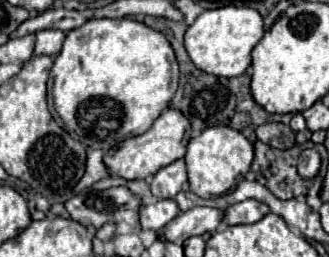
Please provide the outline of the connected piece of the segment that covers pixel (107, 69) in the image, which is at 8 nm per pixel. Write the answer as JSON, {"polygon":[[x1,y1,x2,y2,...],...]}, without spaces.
{"polygon":[[94,18,66,34,64,46,50,69,47,88,48,109,61,128,90,148,110,150,126,138,144,134,170,106,178,88,178,62,162,32,130,18]]}

